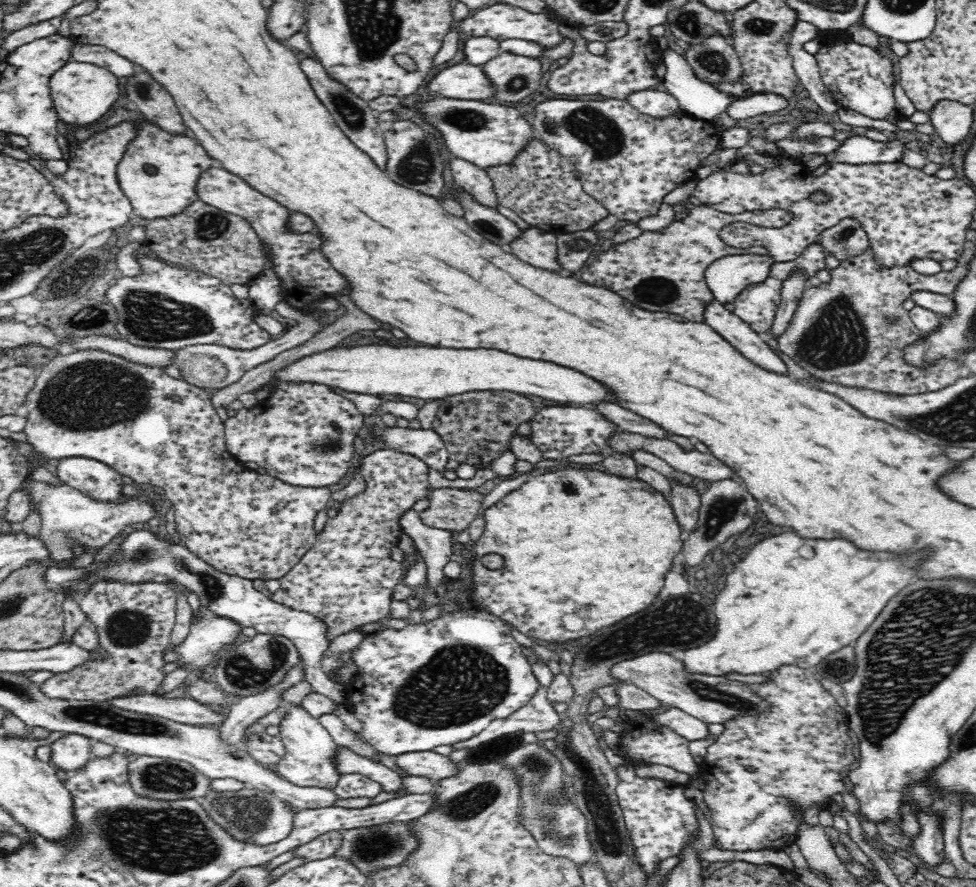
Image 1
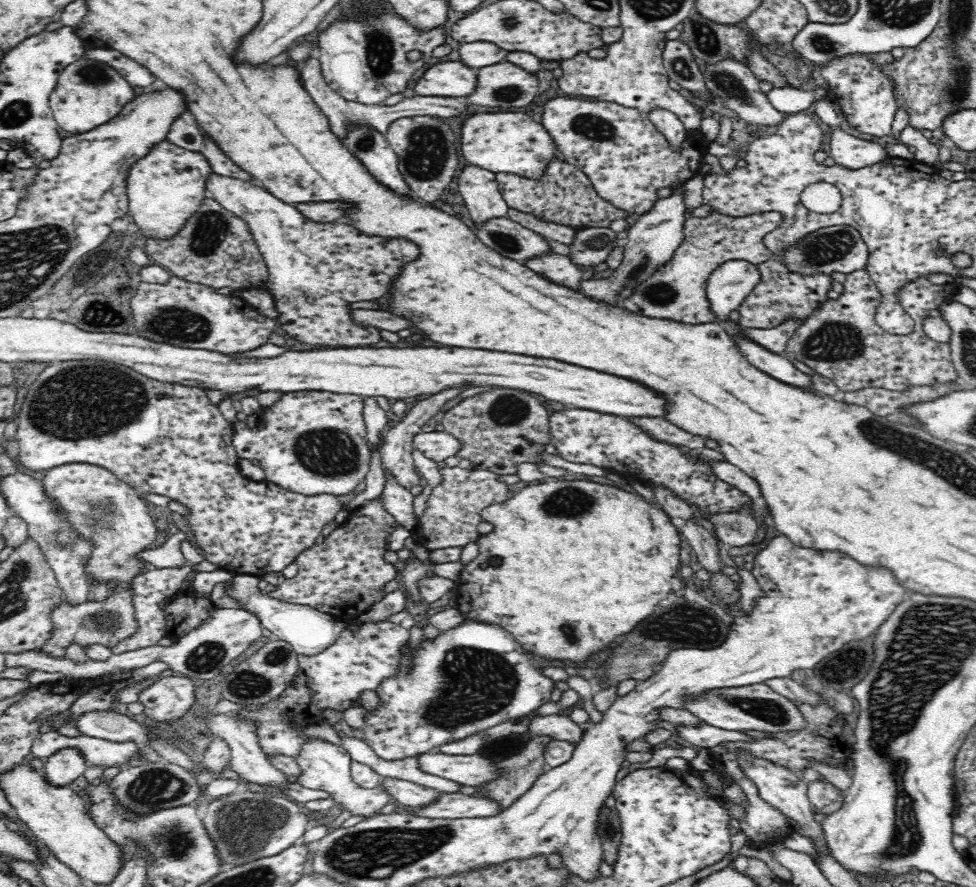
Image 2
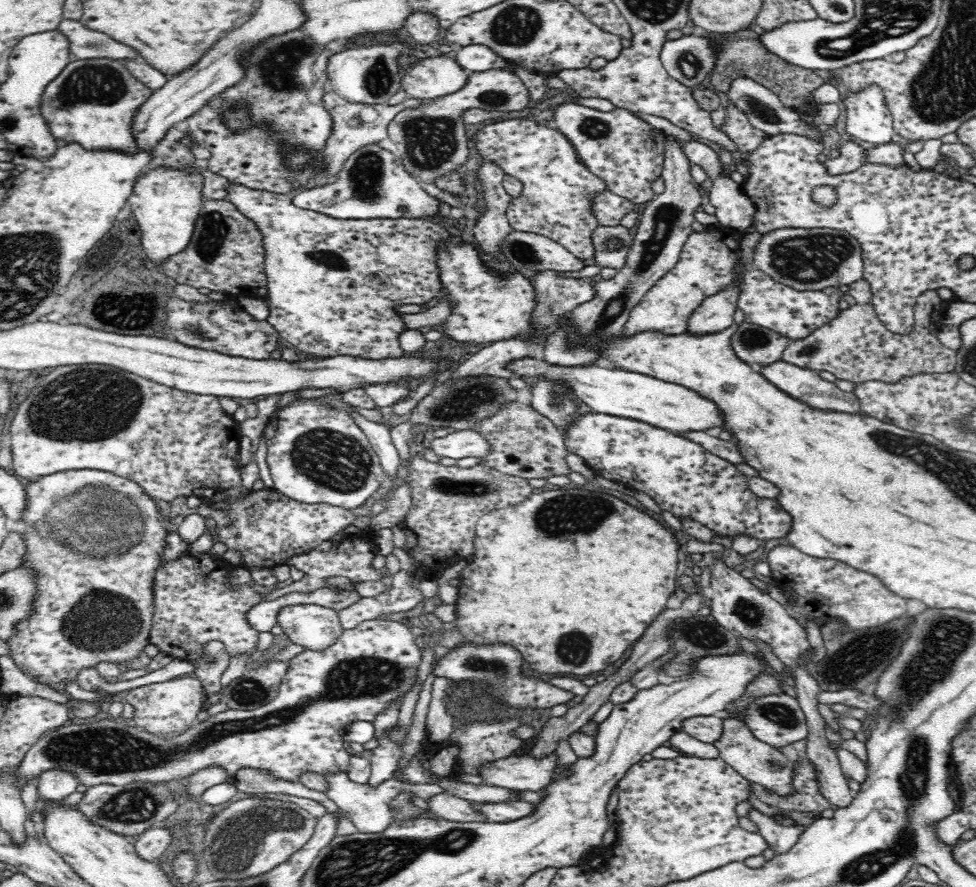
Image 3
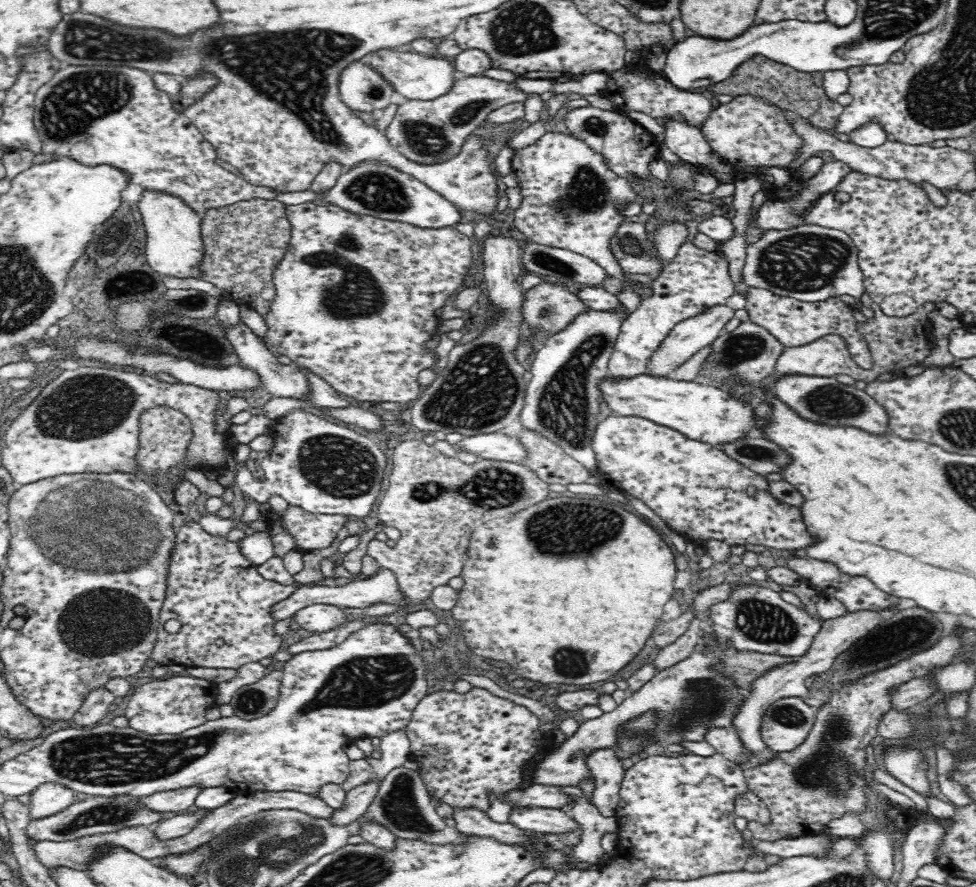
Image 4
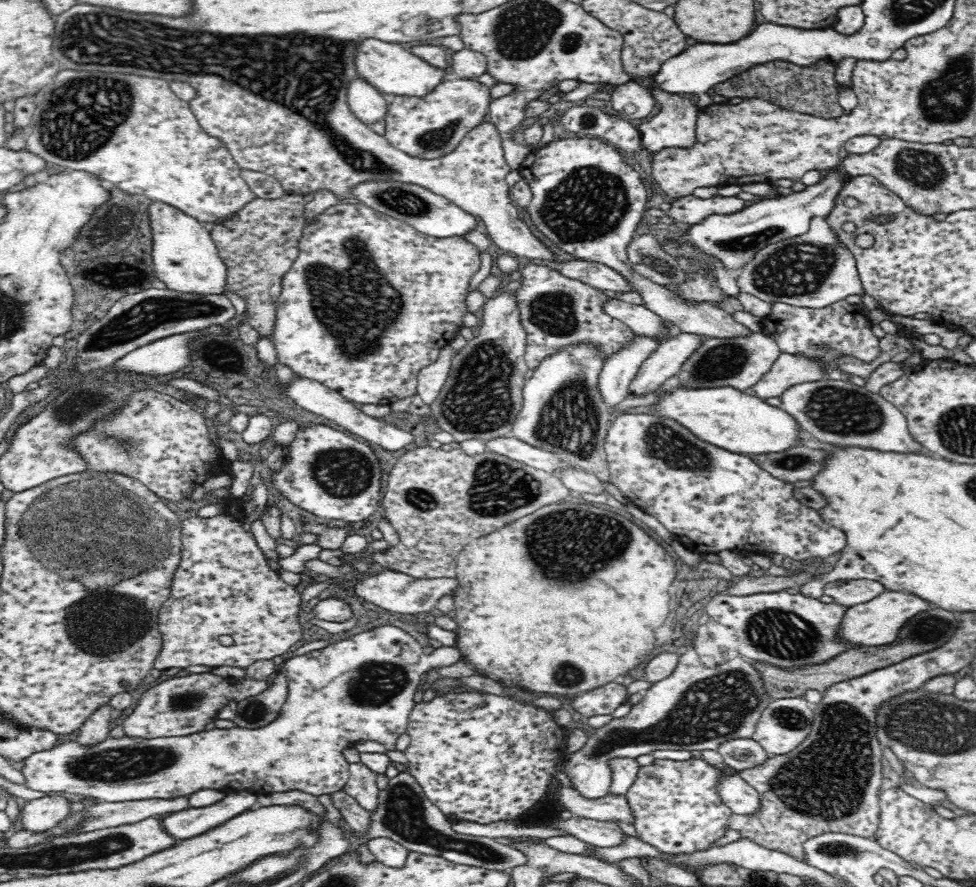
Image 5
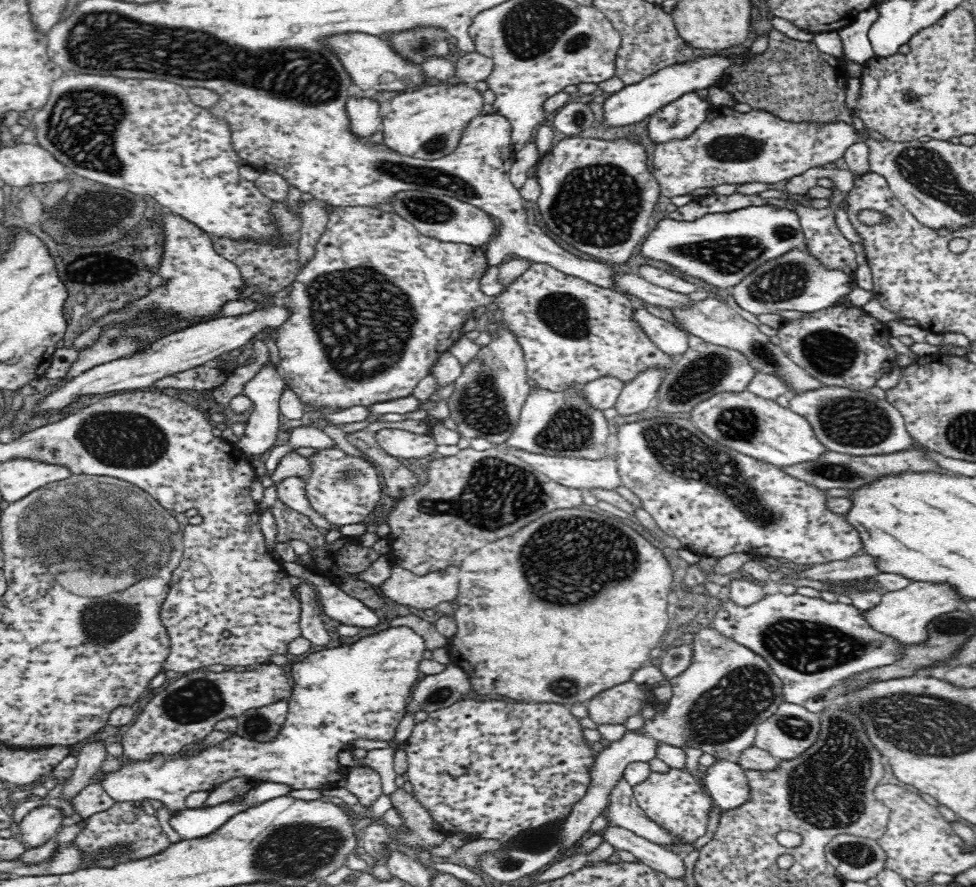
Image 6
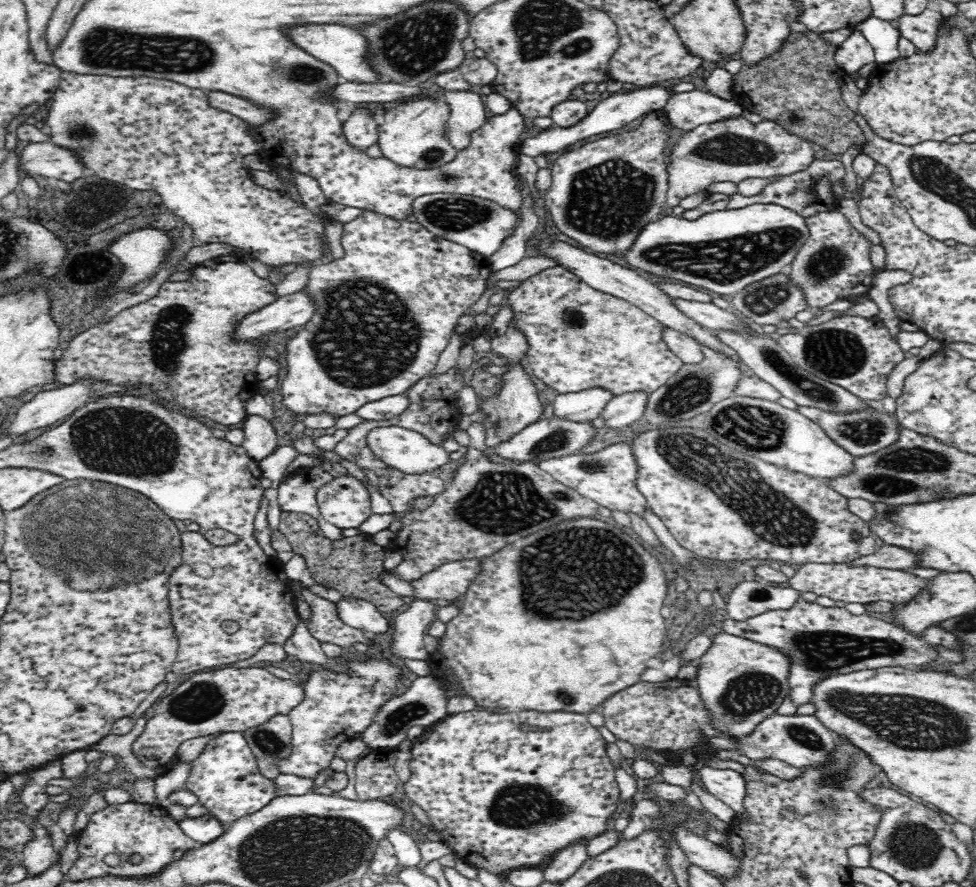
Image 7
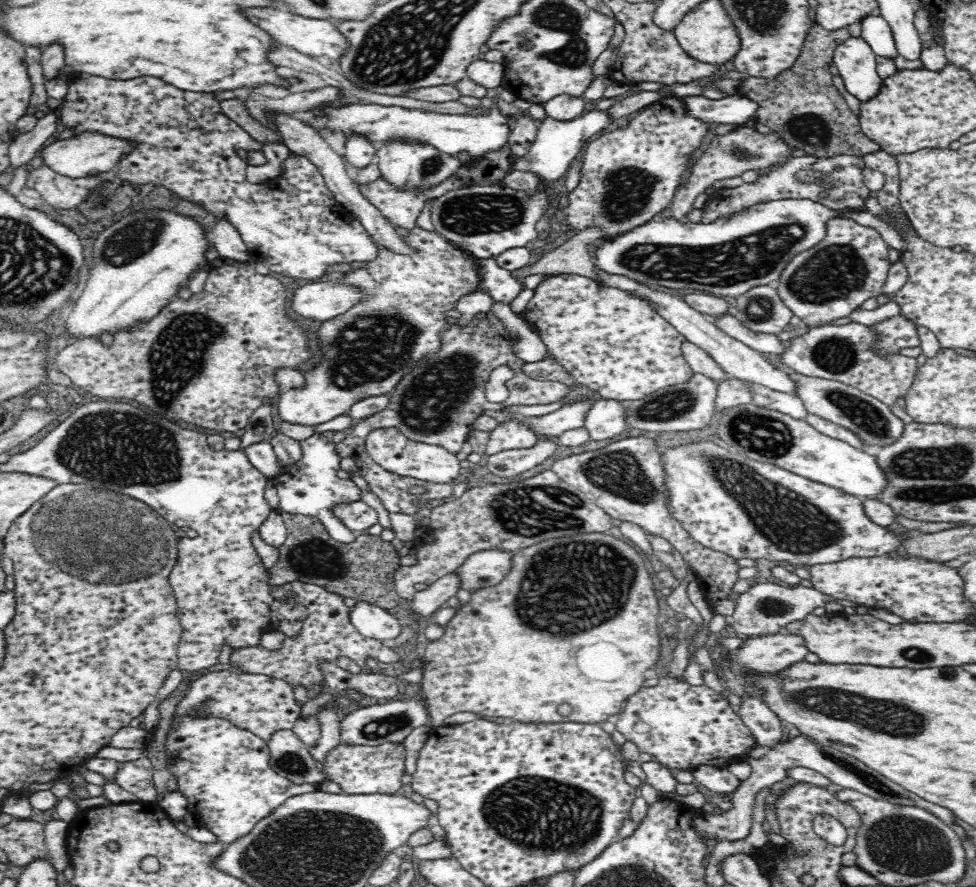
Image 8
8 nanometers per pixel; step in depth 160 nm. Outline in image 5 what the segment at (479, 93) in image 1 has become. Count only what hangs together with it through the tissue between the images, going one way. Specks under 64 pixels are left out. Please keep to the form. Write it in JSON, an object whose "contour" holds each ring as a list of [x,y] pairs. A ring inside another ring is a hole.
{"contour":[[[368,38],[359,44],[355,68],[360,77],[386,95],[424,98],[441,82],[446,68],[428,64],[423,58],[404,49],[401,44]]]}

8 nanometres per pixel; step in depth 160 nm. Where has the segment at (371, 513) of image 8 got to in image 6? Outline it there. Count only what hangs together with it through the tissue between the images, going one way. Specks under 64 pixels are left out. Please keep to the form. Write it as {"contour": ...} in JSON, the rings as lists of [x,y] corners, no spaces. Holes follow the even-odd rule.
{"contour":[[[337,444],[328,448],[313,448],[314,452],[306,457],[310,471],[304,479],[304,491],[312,509],[322,515],[329,523],[346,526],[360,524],[366,516],[379,509],[381,501],[380,478],[376,466],[366,457],[355,456],[340,449]]]}

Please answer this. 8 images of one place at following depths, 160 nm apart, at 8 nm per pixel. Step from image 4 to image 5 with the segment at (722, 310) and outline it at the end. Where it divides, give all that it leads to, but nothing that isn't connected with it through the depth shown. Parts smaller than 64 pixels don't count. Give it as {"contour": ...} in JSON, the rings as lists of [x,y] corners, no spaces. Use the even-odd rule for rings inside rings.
{"contour":[[[675,331],[674,335],[662,341],[658,349],[642,364],[632,384],[630,395],[640,397],[648,395],[673,376],[678,376],[688,358],[708,339],[706,336],[691,332]]]}

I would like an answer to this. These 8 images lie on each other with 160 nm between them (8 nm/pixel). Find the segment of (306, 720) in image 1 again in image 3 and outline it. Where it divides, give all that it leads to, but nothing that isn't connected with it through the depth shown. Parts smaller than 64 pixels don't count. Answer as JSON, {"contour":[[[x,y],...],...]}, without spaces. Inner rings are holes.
{"contour":[[[338,770],[338,772],[326,772],[322,774],[326,779],[326,796],[335,802],[339,808],[344,811],[348,818],[356,825],[359,832],[378,833],[384,831],[386,826],[393,820],[393,812],[390,803],[399,795],[410,793],[412,795],[420,796],[420,798],[430,798],[432,794],[440,794],[443,792],[442,787],[434,784],[410,784],[402,782],[396,778],[390,778],[380,782],[376,787],[368,784],[358,784],[352,782],[346,770]]]}

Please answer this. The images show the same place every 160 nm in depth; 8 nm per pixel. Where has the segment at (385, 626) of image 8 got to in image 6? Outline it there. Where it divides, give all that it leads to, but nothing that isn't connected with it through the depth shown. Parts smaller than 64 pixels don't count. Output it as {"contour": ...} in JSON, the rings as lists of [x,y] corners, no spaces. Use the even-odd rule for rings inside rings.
{"contour":[[[284,561],[281,565],[290,576],[297,576],[320,592],[319,604],[324,615],[342,624],[361,628],[370,628],[380,624],[380,616],[373,609],[364,605],[360,599],[346,594],[338,585],[316,570],[300,565],[300,563]]]}

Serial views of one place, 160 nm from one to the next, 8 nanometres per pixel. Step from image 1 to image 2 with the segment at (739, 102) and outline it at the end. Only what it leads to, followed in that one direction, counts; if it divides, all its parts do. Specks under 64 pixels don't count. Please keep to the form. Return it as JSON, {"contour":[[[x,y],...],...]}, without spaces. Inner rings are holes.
{"contour":[[[794,87],[772,88],[764,90],[766,99],[776,110],[783,113],[797,113],[806,110],[814,100],[820,100],[822,96],[827,96],[823,87],[817,87],[816,90],[802,91]]]}

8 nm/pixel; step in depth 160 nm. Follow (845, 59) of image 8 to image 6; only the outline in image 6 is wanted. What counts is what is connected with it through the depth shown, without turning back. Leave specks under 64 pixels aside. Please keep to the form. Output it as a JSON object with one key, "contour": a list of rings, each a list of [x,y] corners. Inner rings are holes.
{"contour":[[[875,8],[864,10],[856,15],[848,26],[837,31],[843,42],[845,56],[851,62],[864,64],[875,57],[867,32],[878,16]]]}

